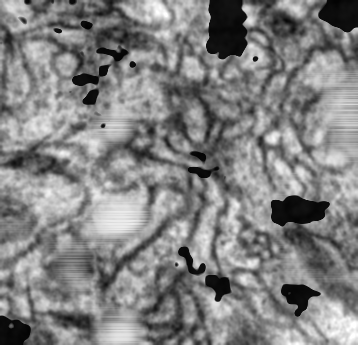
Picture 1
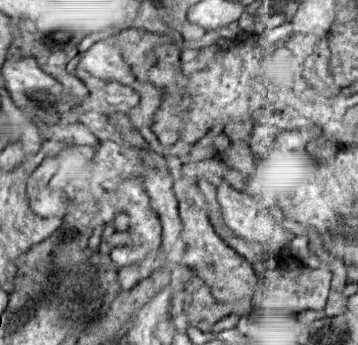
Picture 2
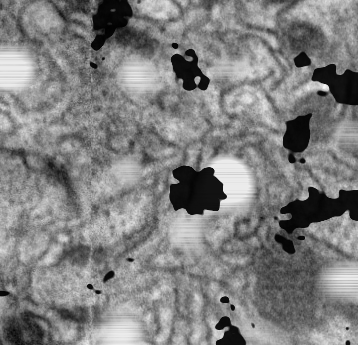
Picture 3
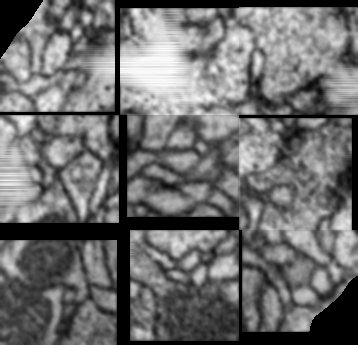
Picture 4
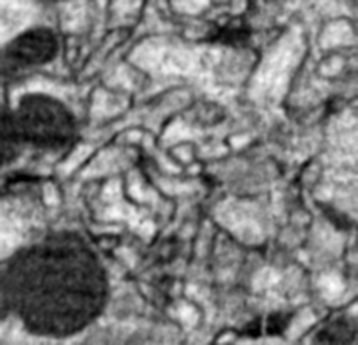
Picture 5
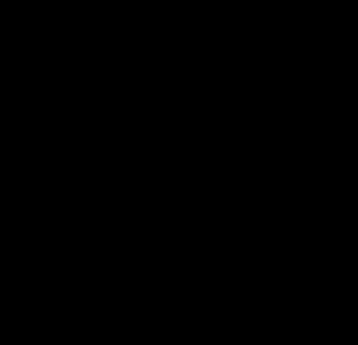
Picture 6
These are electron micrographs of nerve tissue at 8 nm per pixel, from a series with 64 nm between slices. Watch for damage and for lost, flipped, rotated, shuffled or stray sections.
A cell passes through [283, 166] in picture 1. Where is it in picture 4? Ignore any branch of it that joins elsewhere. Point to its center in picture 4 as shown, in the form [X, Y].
[93, 249]

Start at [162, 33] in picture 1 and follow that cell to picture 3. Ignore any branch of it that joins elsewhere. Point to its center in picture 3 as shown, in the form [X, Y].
[196, 16]

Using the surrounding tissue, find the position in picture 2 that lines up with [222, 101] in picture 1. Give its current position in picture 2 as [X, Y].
[137, 108]

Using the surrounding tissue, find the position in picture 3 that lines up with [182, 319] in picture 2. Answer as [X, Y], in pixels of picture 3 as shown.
[176, 319]

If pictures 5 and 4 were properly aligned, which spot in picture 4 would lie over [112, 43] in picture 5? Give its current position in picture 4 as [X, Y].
[38, 138]

